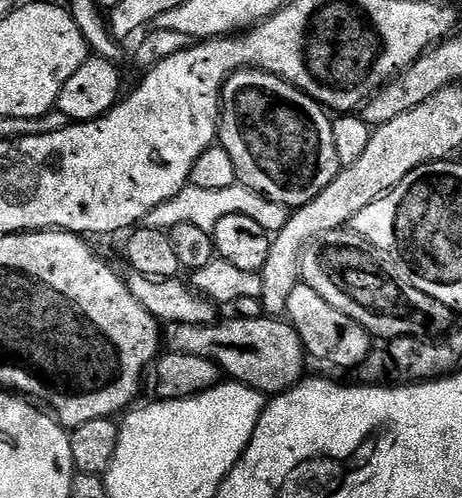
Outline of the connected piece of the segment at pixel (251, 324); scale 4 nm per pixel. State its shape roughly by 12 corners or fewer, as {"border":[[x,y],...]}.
{"border":[[281,317],[171,323],[169,351],[207,357],[272,397],[307,352]]}

